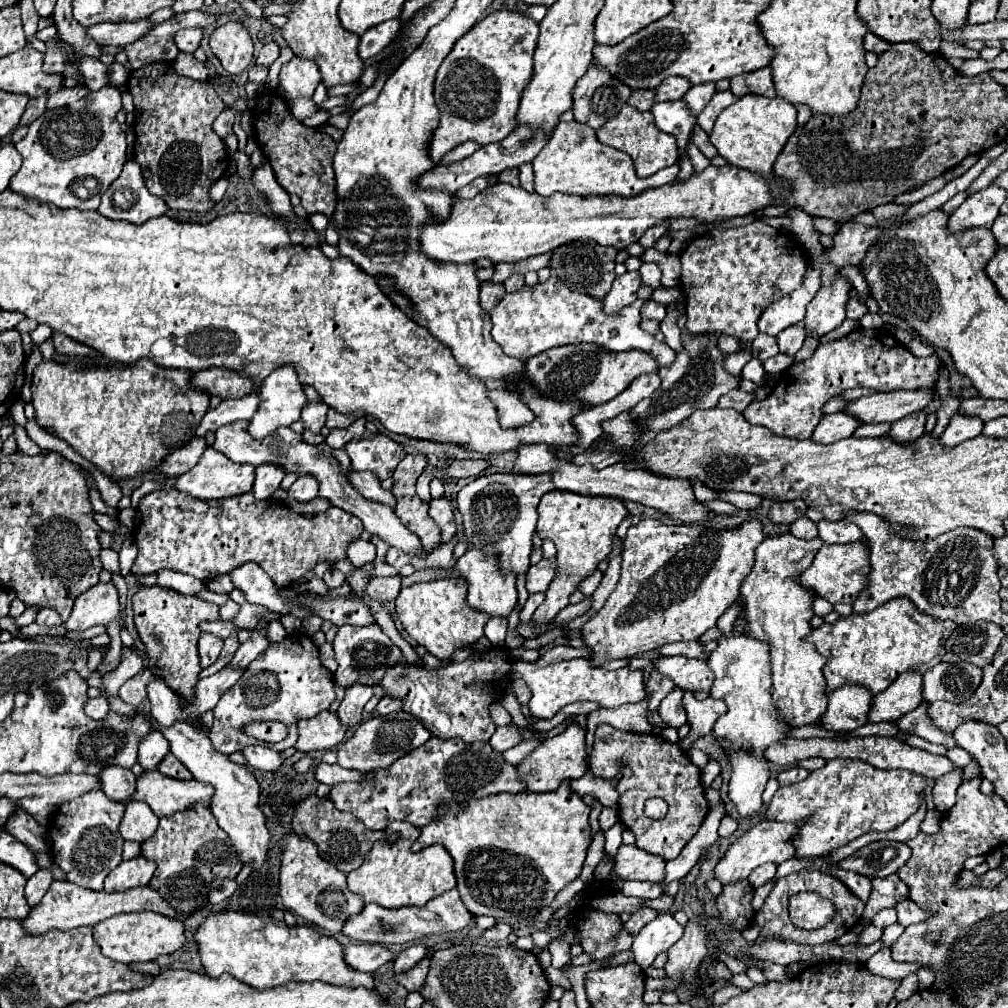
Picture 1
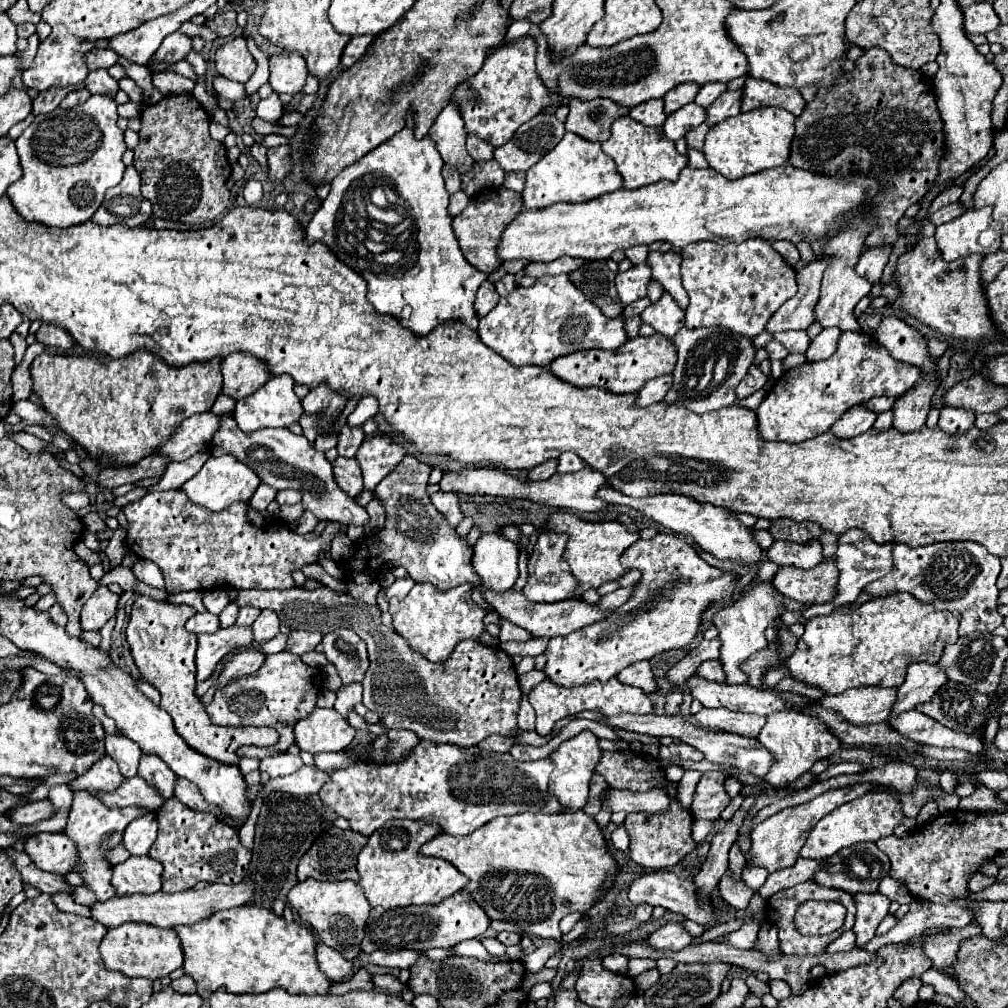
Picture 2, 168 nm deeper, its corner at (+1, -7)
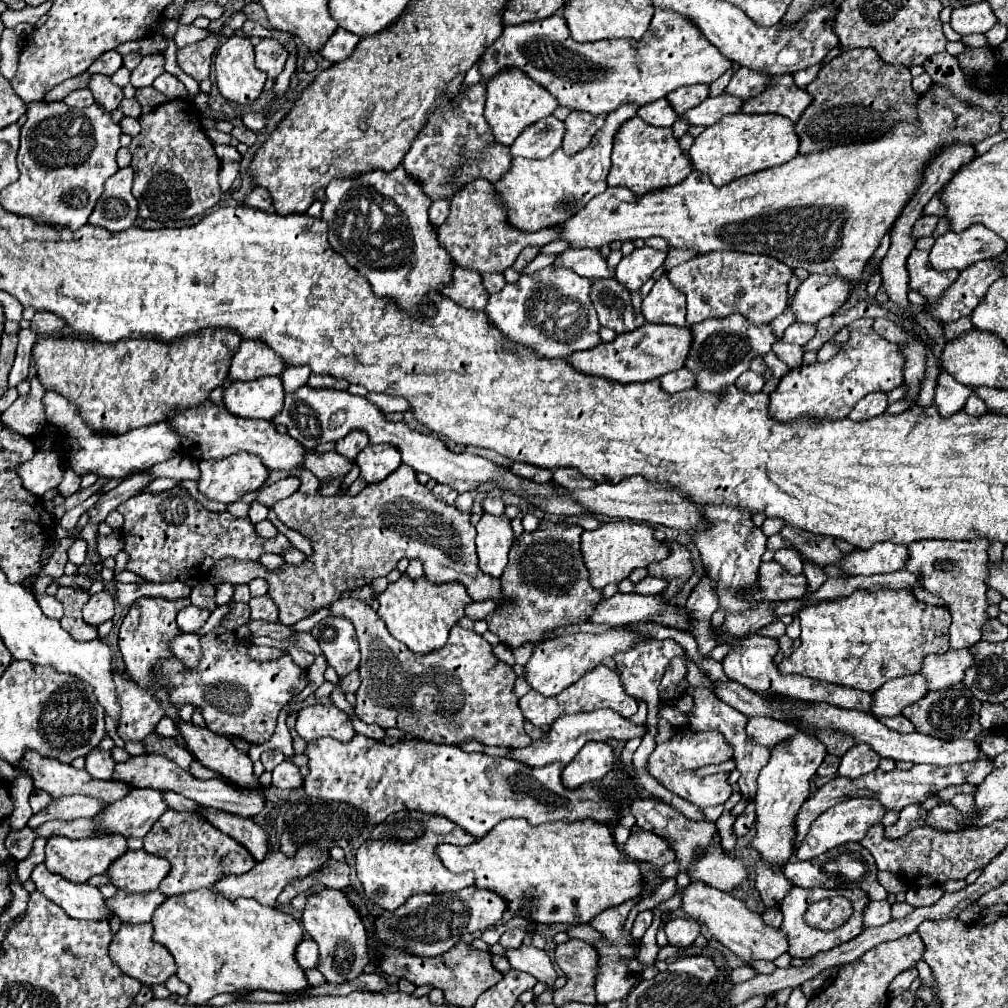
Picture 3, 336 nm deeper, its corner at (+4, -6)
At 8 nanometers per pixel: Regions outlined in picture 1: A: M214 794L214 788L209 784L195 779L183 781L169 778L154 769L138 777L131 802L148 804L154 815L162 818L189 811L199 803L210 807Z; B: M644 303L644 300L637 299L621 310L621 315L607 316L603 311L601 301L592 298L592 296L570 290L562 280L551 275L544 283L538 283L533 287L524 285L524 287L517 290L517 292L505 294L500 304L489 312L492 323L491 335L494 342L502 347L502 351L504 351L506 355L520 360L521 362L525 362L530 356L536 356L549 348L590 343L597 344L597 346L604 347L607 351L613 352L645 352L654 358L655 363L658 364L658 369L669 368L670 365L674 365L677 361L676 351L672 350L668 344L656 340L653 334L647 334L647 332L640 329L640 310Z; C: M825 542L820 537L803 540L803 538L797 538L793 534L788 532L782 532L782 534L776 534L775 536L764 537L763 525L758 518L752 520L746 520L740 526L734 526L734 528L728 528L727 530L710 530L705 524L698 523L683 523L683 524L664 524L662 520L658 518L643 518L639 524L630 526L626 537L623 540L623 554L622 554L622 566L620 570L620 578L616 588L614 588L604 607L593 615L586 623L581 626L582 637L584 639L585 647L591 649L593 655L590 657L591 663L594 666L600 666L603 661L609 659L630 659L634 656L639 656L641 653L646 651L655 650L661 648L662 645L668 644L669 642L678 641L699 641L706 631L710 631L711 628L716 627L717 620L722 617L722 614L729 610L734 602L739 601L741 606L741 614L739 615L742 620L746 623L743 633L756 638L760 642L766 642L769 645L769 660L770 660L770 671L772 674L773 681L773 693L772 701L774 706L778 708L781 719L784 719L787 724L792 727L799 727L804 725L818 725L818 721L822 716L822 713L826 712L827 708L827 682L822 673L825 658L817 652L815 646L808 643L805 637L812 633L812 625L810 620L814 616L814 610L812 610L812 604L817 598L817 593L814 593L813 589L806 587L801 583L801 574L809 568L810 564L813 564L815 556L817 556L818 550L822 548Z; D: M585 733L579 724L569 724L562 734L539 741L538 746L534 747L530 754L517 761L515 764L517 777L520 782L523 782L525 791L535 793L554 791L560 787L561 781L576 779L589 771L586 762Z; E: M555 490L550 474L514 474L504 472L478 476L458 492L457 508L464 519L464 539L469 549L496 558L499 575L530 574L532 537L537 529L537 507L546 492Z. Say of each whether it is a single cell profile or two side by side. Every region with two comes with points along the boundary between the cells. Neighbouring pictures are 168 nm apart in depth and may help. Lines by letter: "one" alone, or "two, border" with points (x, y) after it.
A: one
B: one
C: two, border (764, 537), (755, 547), (751, 570), (745, 576), (738, 589), (739, 600)
D: one
E: one

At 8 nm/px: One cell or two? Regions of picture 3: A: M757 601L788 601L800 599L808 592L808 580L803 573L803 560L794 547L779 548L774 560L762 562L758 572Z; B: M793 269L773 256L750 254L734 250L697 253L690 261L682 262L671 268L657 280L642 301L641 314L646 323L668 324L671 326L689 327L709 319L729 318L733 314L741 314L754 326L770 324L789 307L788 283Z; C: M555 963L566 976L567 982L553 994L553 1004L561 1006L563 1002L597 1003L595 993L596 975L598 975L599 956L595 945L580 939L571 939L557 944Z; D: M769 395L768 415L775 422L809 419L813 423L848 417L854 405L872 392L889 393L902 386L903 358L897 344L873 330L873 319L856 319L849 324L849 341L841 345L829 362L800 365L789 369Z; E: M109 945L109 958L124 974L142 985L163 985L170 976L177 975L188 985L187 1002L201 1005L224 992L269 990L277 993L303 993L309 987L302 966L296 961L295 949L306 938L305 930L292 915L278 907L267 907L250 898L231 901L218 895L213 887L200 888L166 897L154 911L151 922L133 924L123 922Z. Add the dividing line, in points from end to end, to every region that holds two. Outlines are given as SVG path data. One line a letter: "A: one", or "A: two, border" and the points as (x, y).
A: two, border (774, 560), (793, 574), (802, 573)
B: two, border (665, 275), (684, 296), (686, 304), (684, 318), (687, 326)
C: one
D: one
E: two, border (151, 922), (153, 926), (151, 937), (168, 950), (176, 964), (177, 974)

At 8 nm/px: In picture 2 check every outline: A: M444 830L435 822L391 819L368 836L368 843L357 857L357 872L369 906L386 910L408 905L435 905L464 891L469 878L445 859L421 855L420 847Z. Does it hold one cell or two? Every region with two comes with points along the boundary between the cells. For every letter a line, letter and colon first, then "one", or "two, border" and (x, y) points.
A: one

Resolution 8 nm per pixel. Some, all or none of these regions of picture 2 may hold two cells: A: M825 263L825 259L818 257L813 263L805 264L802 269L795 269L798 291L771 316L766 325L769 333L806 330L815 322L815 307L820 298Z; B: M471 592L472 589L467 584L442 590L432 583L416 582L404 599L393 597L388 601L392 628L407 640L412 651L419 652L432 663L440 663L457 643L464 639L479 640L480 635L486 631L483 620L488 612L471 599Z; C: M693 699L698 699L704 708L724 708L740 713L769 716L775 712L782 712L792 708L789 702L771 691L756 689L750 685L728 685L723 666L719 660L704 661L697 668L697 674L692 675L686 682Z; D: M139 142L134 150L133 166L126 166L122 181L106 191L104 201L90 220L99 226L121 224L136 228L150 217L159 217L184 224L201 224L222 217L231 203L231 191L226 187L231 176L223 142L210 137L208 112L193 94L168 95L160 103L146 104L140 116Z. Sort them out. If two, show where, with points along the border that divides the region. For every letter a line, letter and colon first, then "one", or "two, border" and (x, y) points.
A: one
B: one
C: two, border (697, 675), (703, 676), (710, 681), (725, 684)
D: two, border (134, 166), (141, 180), (140, 192), (150, 202), (152, 215)

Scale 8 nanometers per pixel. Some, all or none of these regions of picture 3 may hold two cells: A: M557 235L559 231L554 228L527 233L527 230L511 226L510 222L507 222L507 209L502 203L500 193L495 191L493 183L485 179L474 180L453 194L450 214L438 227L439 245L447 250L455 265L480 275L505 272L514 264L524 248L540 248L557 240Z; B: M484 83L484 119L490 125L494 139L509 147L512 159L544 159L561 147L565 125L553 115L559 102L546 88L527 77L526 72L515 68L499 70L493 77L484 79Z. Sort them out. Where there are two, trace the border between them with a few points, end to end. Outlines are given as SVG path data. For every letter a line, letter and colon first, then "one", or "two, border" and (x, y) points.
A: one
B: two, border (552, 115), (542, 117), (533, 124), (528, 125), (508, 146)

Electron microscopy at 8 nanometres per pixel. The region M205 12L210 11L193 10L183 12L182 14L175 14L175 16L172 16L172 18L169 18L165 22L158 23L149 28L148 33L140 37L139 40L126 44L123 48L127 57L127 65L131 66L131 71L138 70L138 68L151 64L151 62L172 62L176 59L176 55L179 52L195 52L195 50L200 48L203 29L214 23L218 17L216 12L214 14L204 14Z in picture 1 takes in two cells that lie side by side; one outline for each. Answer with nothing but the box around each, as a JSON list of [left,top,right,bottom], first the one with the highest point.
[[123,10,217,71],[174,27,203,53]]

